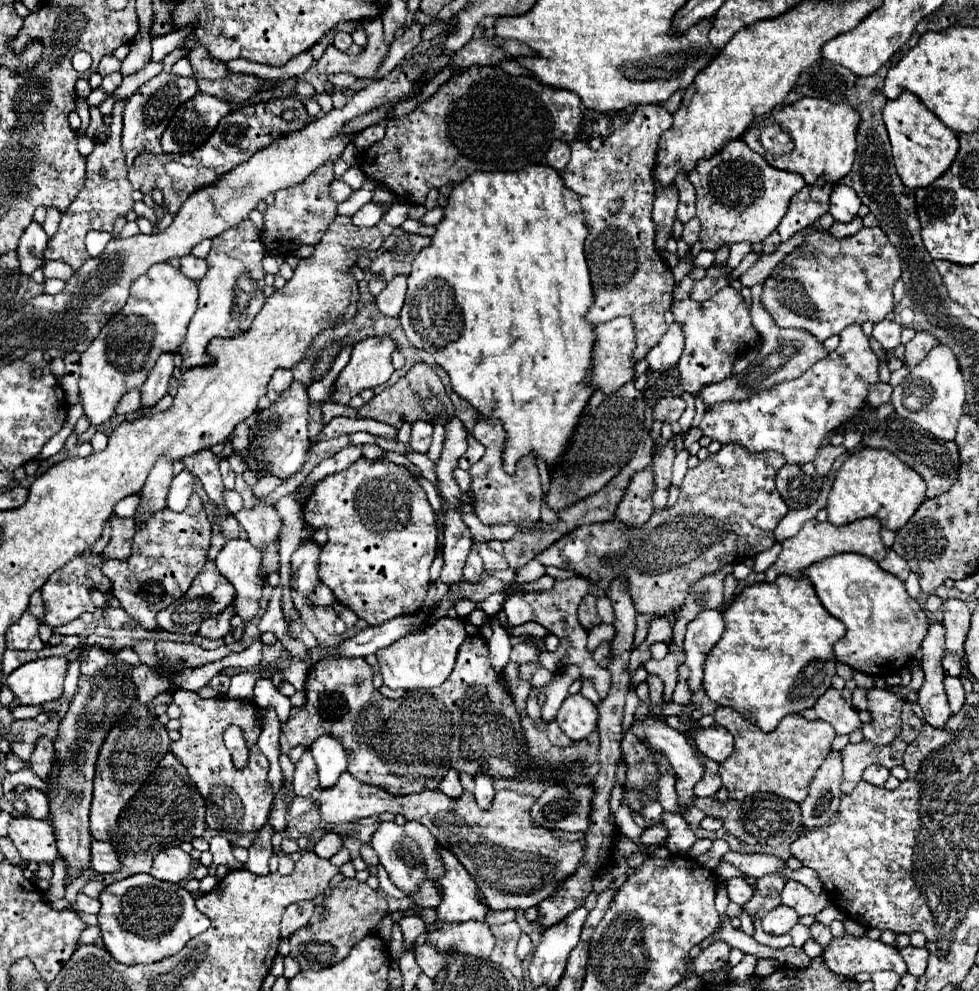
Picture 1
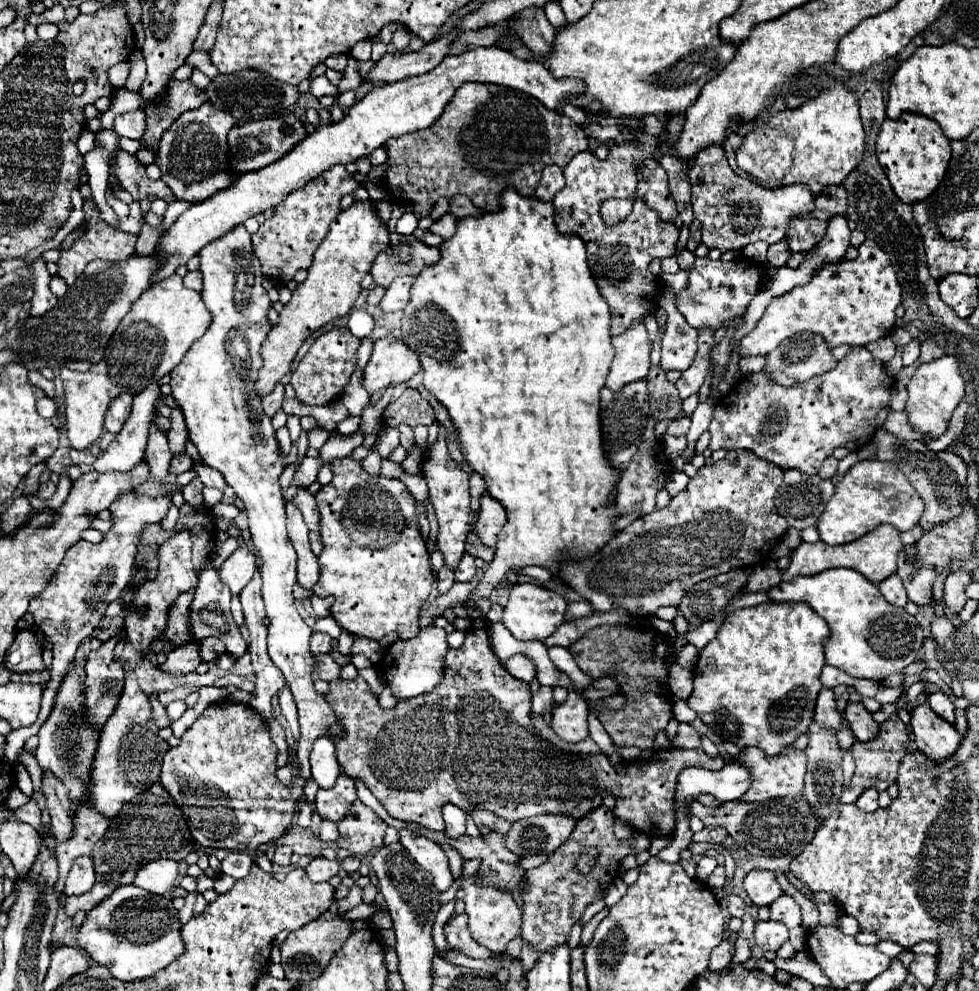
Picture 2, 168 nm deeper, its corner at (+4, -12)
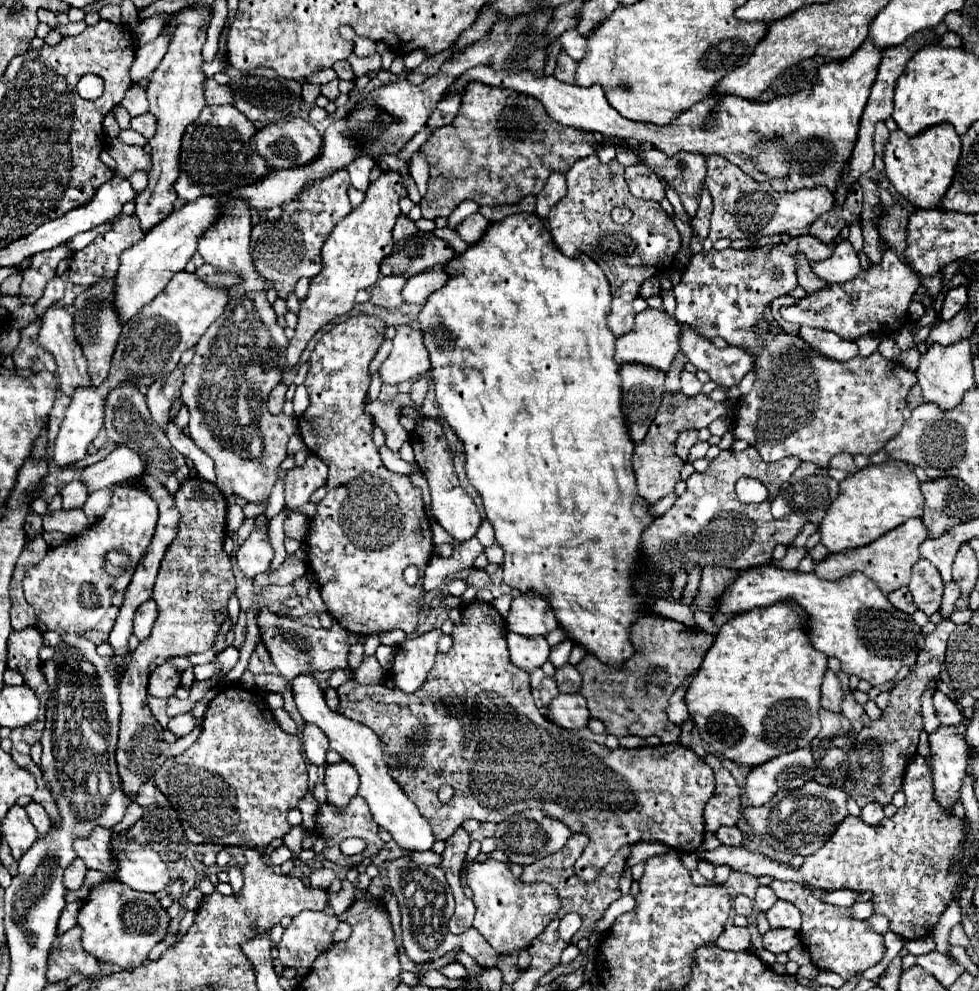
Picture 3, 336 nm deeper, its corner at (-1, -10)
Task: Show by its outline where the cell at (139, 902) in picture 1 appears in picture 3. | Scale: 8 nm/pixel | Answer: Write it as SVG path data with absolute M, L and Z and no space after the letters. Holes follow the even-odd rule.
M117 880L99 884L91 890L77 922L83 928L83 948L99 962L117 964L123 970L135 970L149 962L149 952L167 936L171 928L169 912L159 904L155 894L133 890Z

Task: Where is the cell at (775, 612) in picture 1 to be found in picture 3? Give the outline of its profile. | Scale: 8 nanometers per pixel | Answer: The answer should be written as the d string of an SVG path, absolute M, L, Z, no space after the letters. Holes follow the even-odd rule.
M779 602L779 604L773 604L773 606L767 606L767 608L753 608L753 610L747 610L747 612L741 612L741 614L735 614L733 618L729 618L721 630L717 632L715 636L715 642L713 646L707 650L705 658L703 658L703 664L701 668L697 670L697 674L693 676L693 680L689 682L689 688L687 688L687 694L685 694L685 702L689 706L689 714L691 718L695 720L695 726L701 734L701 738L705 742L709 742L715 752L719 752L721 756L733 760L733 762L739 762L739 764L747 764L747 766L759 766L763 762L769 762L781 754L787 754L787 752L793 752L793 750L799 750L799 748L805 748L811 744L811 740L817 736L821 724L819 724L819 686L821 686L821 680L827 672L827 656L819 650L813 648L811 644L811 638L809 638L809 630L807 630L807 614L805 610L801 610L795 602Z

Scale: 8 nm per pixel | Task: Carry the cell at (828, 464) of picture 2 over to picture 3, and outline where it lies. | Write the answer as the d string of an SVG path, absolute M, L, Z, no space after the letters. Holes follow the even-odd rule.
M837 454L837 456L833 456L831 462L829 462L829 468L841 468L841 470L845 470L849 474L853 474L857 470L855 464L853 464L853 456L851 454Z

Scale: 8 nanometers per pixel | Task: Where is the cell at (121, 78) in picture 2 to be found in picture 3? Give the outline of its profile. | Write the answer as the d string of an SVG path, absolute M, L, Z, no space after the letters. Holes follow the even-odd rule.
M159 36L155 38L153 42L137 48L137 54L135 54L135 60L133 60L133 66L129 70L131 74L131 80L137 82L141 78L149 78L151 72L159 66L159 62L163 60L163 54L167 52L167 38Z

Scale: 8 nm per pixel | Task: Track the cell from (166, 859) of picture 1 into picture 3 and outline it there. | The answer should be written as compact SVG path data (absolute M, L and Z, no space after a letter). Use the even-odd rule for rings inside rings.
M111 840L111 850L117 860L117 876L123 884L141 892L159 892L171 884L167 862L147 846L127 840ZM119 846L125 846L119 852Z

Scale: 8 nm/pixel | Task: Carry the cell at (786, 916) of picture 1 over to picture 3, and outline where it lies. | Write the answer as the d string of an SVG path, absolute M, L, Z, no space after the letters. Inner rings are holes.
M771 928L763 934L763 948L767 948L773 954L789 952L793 946L799 944L799 934L795 930L787 928Z

